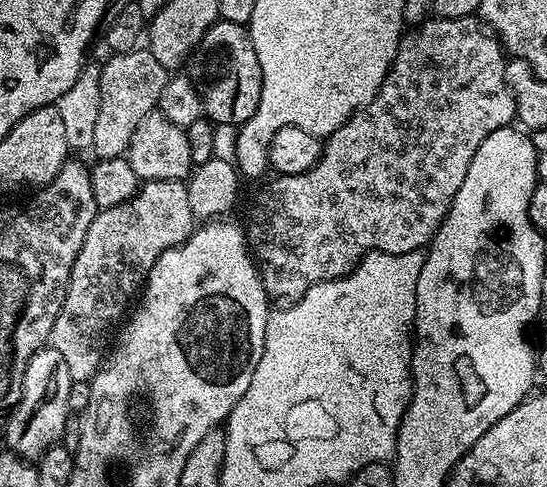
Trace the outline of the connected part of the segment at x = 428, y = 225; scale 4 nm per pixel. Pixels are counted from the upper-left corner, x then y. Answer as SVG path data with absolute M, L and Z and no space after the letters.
M431 17L421 23L411 32L403 33L401 42L398 43L398 51L394 57L394 63L390 66L388 76L384 80L378 95L364 108L350 115L350 119L330 137L325 139L320 160L308 172L299 174L279 174L271 177L271 182L259 192L250 206L250 219L244 222L246 231L246 245L258 263L260 280L266 289L267 299L286 298L282 300L297 300L321 282L327 282L333 278L342 278L349 274L357 266L358 261L366 254L375 250L385 254L403 254L413 250L422 250L433 238L438 225L446 218L448 208L460 192L460 184L464 184L464 175L468 172L468 164L472 164L472 156L476 156L476 148L492 136L500 128L511 125L515 121L514 97L510 86L506 82L507 55L504 47L497 37L477 17L468 18L439 18Z

